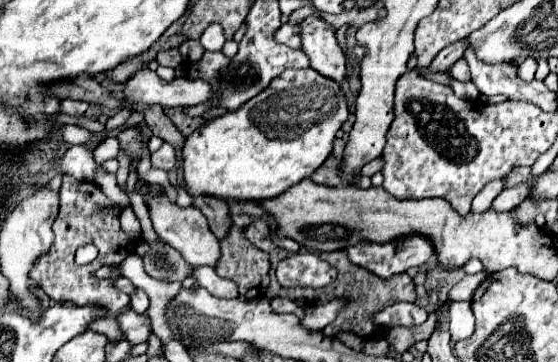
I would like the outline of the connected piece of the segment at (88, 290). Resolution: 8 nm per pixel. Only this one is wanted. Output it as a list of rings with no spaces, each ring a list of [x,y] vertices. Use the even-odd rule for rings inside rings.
[[[63,175],[63,185],[59,191],[61,209],[53,223],[55,235],[53,247],[32,267],[30,277],[53,301],[70,300],[79,306],[97,305],[101,303],[111,313],[119,313],[123,307],[129,305],[129,295],[121,293],[109,281],[97,279],[95,272],[104,265],[120,265],[125,259],[127,251],[133,249],[127,235],[119,229],[119,207],[107,199],[95,183],[77,181],[71,175]],[[83,243],[93,243],[98,249],[98,257],[89,265],[78,265],[75,253]]]

